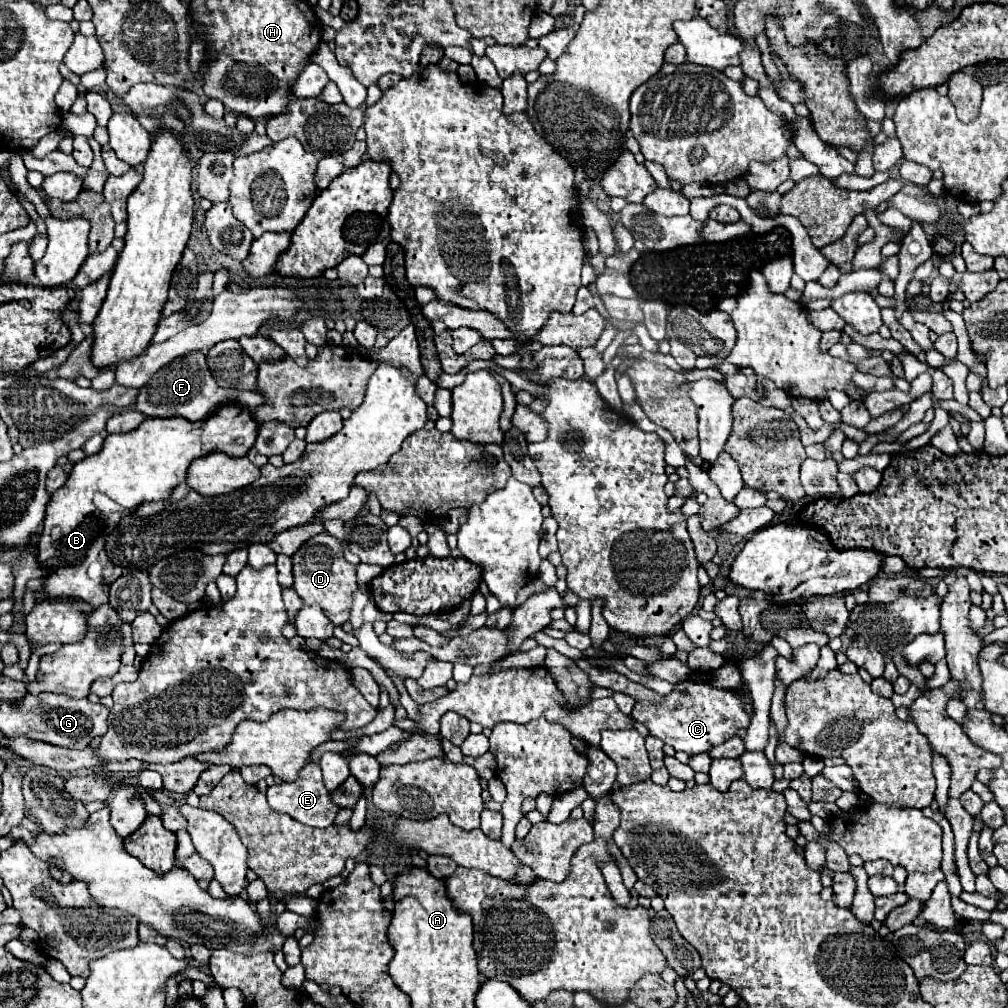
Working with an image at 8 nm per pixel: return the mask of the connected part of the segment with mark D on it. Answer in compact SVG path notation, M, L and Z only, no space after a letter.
M326 531L312 537L294 557L294 591L306 605L318 605L322 613L334 623L344 625L350 617L352 591L356 589L356 567L342 555L342 543Z

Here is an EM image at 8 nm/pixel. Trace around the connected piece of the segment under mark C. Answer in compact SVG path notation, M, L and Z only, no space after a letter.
M690 679L678 683L676 689L664 697L664 705L636 705L632 717L646 725L650 735L688 755L708 753L714 745L728 741L738 729L746 729L750 725L750 717L744 711L744 703L738 693L714 689L710 683L694 683Z

